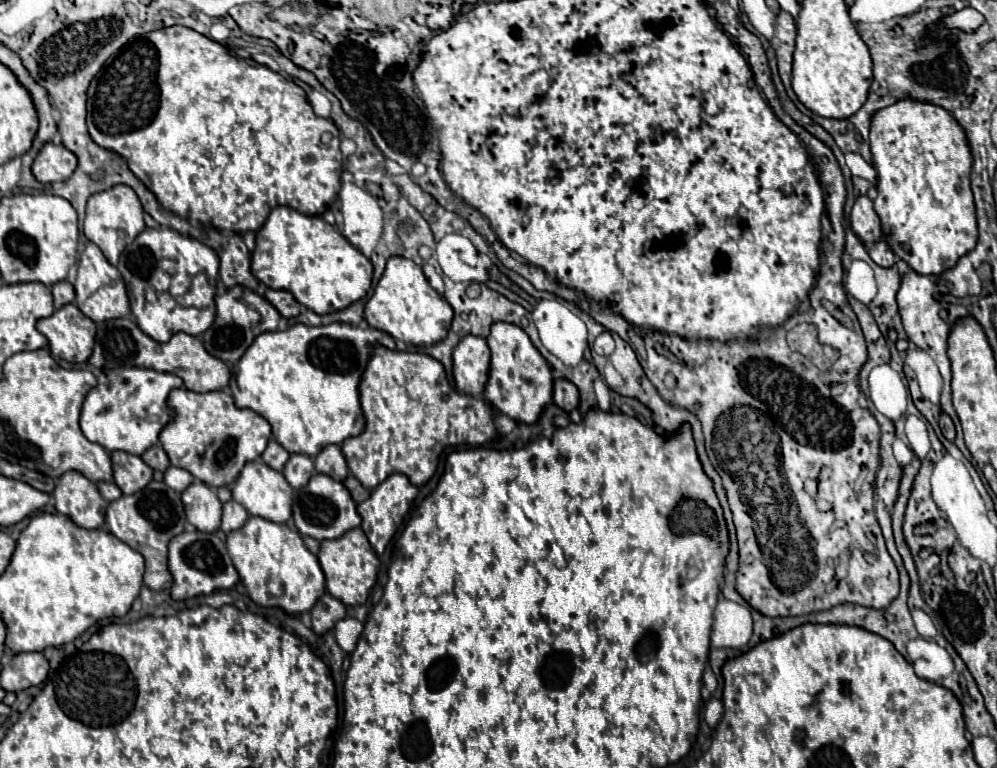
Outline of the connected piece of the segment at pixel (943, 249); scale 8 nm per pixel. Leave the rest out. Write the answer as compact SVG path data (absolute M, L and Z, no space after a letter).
M903 99L897 101L891 107L885 107L881 111L875 113L873 121L871 121L871 153L873 153L873 167L877 171L877 199L875 199L875 211L881 219L881 227L883 227L883 241L891 247L891 251L903 259L915 273L919 275L941 275L943 271L949 271L951 267L955 267L955 263L967 255L969 251L975 249L977 245L977 217L975 217L975 203L973 203L973 193L969 187L969 173L971 173L971 151L965 139L965 133L961 131L959 123L953 119L951 113L947 113L941 107L935 107L931 103L919 103L919 101L911 101L911 99Z

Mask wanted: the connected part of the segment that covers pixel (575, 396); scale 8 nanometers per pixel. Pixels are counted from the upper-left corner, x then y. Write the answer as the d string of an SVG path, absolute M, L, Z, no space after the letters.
M557 379L553 385L553 403L569 413L579 407L579 391L575 391L575 385L571 381Z

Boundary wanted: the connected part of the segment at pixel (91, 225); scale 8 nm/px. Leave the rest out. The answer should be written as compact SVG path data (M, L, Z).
M117 185L109 191L101 191L101 193L91 195L91 199L87 203L87 217L83 223L83 233L89 241L93 241L103 251L105 259L111 265L117 265L123 249L129 243L133 243L135 235L139 235L139 231L143 231L143 229L145 229L143 207L141 207L141 201L131 187Z

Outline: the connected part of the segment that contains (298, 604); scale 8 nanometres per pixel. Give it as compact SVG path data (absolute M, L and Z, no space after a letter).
M249 517L241 529L227 535L227 549L249 597L261 607L277 607L287 615L301 615L311 611L325 593L325 575L317 555L305 547L301 535L289 525Z

